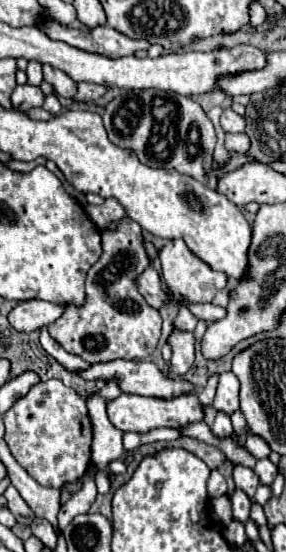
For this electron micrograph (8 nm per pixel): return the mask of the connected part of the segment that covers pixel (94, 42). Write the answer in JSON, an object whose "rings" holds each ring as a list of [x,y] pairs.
{"rings":[[[51,22],[51,26],[43,26],[43,32],[53,40],[61,40],[73,48],[91,54],[101,54],[107,58],[123,58],[131,56],[137,50],[149,48],[147,40],[127,38],[125,34],[117,32],[107,24],[97,26],[95,30],[75,30],[75,28],[65,28],[59,22]]]}

